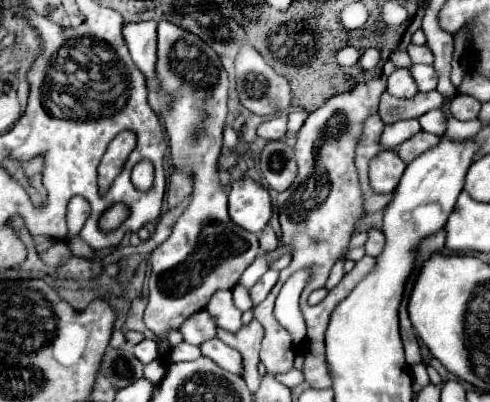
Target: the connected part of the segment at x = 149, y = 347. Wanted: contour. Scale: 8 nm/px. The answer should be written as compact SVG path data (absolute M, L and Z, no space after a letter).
M146 338L146 340L142 340L140 344L134 346L134 354L142 364L150 364L152 360L158 358L158 344L154 340Z

